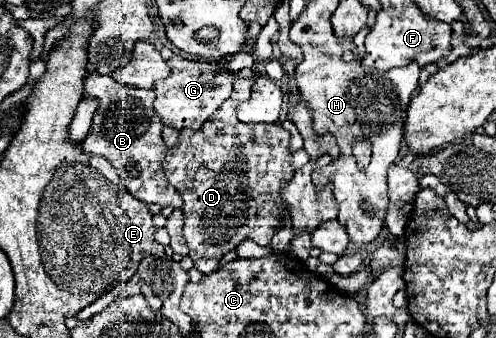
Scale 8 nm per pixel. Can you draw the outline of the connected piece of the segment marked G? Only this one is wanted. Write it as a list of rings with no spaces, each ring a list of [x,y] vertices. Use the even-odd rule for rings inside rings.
[[[174,55],[168,61],[168,67],[172,73],[154,85],[154,93],[156,93],[154,111],[166,127],[172,127],[172,129],[188,127],[198,131],[202,123],[210,119],[210,115],[226,101],[226,97],[230,97],[234,73],[228,73],[224,69],[224,63],[216,65],[216,63],[204,63],[204,61],[188,61],[188,59],[182,59],[180,55]]]

